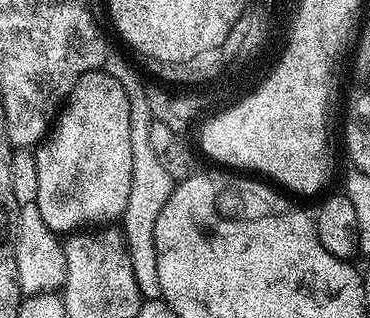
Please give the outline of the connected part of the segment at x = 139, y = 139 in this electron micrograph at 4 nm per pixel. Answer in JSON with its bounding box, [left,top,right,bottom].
[106,55,174,300]

